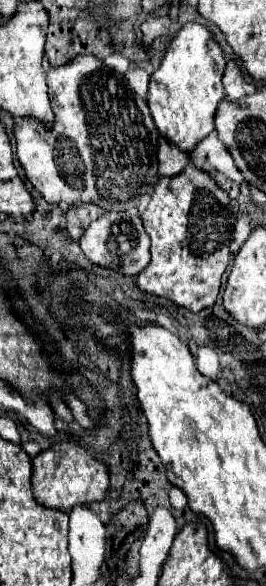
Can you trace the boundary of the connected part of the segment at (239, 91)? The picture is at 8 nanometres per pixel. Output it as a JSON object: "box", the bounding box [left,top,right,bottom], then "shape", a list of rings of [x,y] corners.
{"box":[223,60,245,100],"shape":[[[235,60],[227,62],[225,74],[223,74],[223,86],[225,86],[225,92],[227,92],[225,96],[231,98],[231,100],[237,100],[245,94],[245,90],[243,90],[243,72],[241,72],[241,68]]]}

